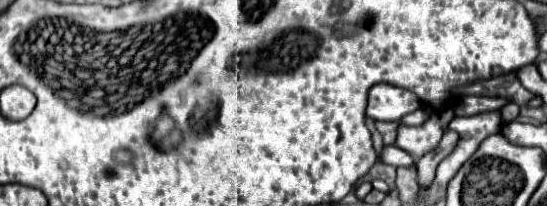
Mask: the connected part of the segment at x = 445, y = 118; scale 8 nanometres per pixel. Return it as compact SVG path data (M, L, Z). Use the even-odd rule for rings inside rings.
M441 109L441 111L433 111L423 125L407 127L401 123L397 127L395 145L411 153L415 159L419 159L437 147L437 143L443 137L443 125L447 125L451 119L453 119L453 111Z

